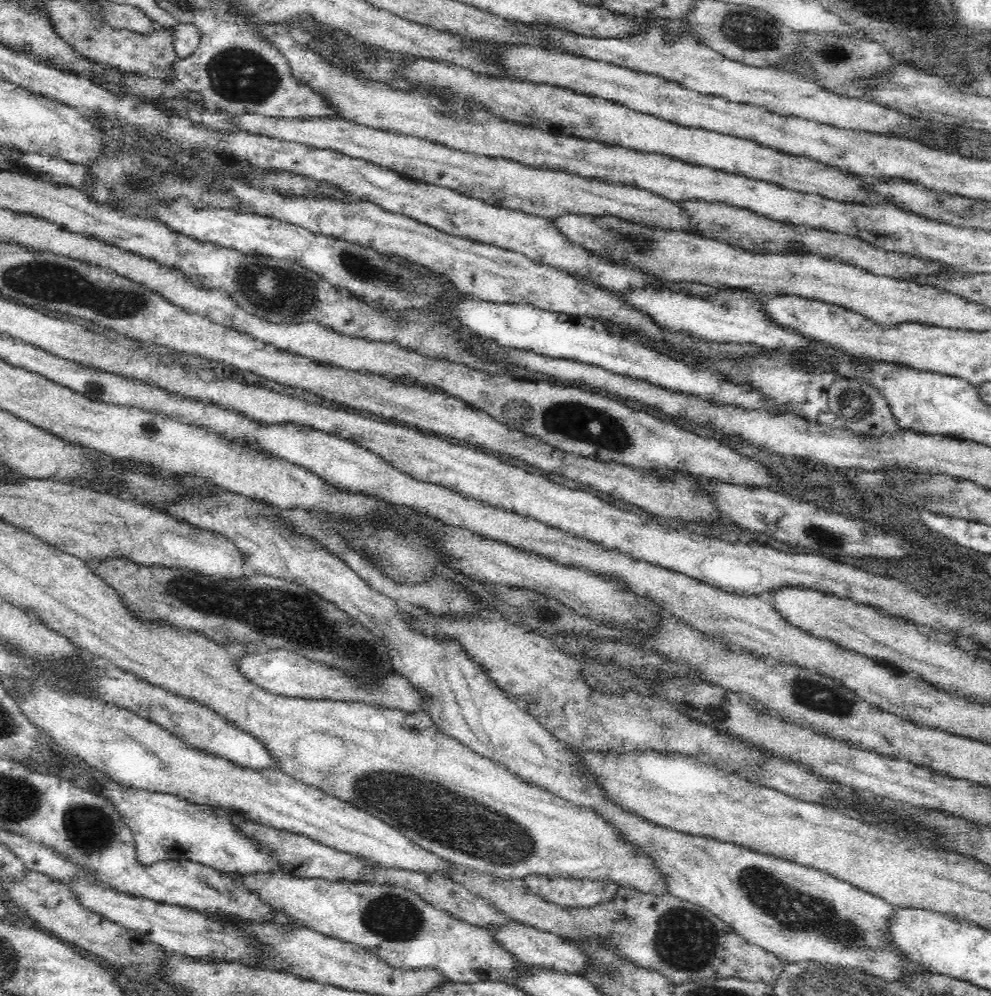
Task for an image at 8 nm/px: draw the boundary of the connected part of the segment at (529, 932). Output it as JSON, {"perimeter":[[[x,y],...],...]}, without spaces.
{"perimeter":[[[508,919],[504,924],[485,926],[484,929],[492,935],[492,939],[499,944],[500,948],[514,956],[514,961],[520,964],[544,966],[557,972],[568,972],[581,975],[588,964],[588,956],[571,945],[564,937],[557,936],[552,932],[544,932],[538,928],[523,924],[521,921]]]}

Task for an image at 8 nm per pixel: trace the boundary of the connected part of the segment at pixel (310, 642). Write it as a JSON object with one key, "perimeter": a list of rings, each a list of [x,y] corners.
{"perimeter":[[[112,556],[106,560],[88,560],[86,567],[117,592],[120,600],[123,600],[123,607],[127,608],[132,616],[146,624],[159,622],[175,630],[195,632],[220,646],[236,651],[244,646],[294,651],[312,662],[335,668],[338,672],[351,676],[359,688],[374,688],[395,672],[392,666],[392,651],[388,650],[388,645],[384,643],[381,635],[372,632],[364,623],[352,619],[314,590],[284,578],[248,572],[245,577],[216,580],[188,569],[136,564],[122,556]]]}

